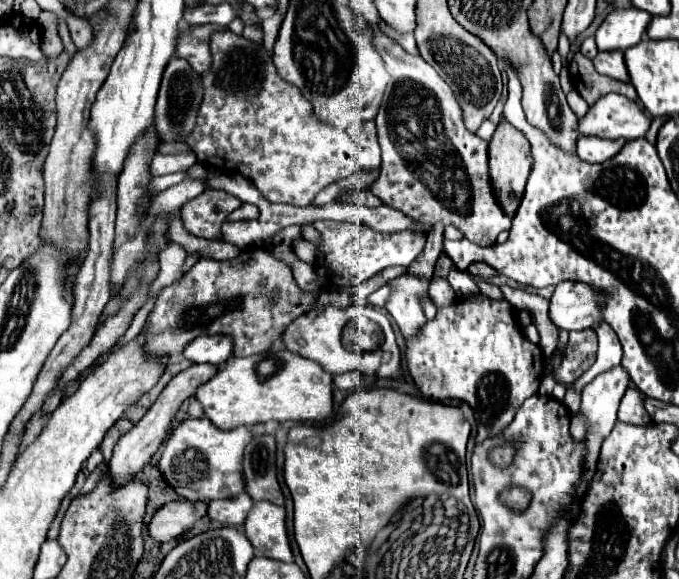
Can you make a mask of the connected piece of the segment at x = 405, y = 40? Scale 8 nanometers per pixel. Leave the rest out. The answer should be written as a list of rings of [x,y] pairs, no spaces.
[[[385,23],[381,25],[381,29],[383,29],[383,33],[387,33],[387,37],[397,39],[405,51],[411,51],[411,55],[419,55],[419,49],[417,49],[417,43],[415,43],[415,37],[413,35],[399,35],[399,33],[391,31]]]

